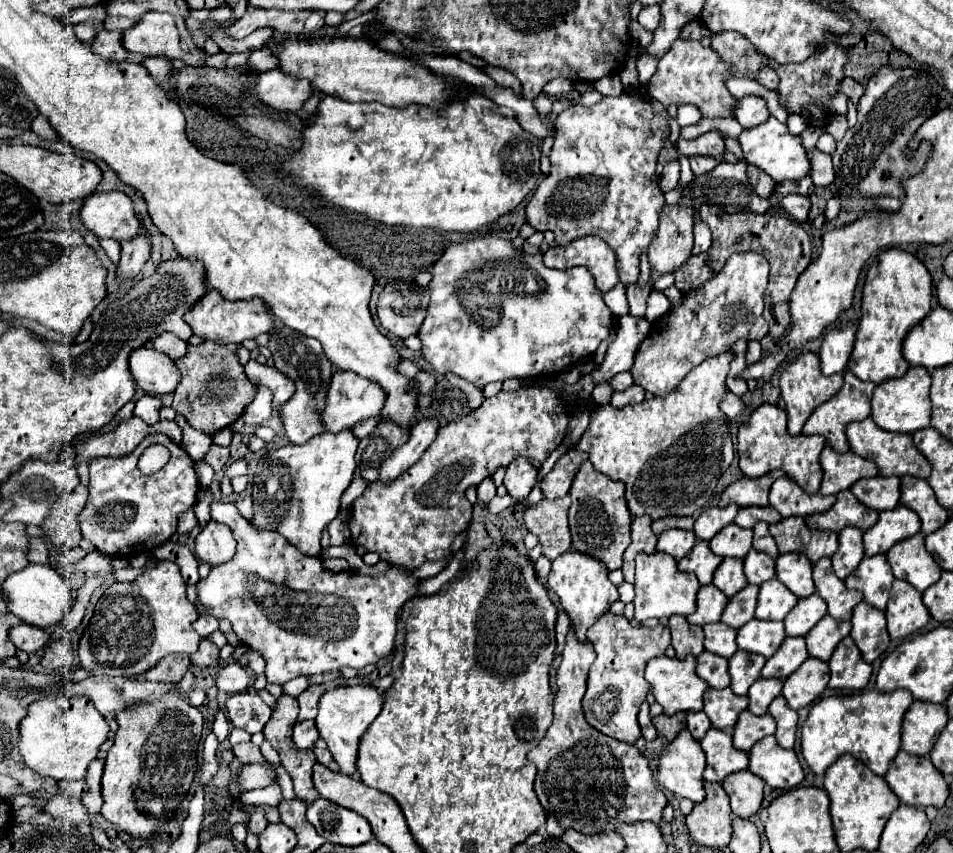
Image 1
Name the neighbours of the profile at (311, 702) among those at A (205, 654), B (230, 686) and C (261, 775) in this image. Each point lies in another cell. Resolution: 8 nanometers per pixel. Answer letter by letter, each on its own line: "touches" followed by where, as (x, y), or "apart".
A: apart
B: apart
C: apart

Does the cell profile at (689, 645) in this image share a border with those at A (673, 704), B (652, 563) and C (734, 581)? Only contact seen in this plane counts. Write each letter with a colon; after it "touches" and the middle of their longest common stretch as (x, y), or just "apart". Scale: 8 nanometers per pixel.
A: touches (685, 657)
B: touches (678, 614)
C: apart

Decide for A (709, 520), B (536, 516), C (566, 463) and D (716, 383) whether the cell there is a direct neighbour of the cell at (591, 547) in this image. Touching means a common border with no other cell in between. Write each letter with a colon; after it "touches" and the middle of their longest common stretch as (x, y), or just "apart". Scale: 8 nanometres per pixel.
A: apart
B: touches (568, 521)
C: touches (575, 475)
D: touches (614, 479)

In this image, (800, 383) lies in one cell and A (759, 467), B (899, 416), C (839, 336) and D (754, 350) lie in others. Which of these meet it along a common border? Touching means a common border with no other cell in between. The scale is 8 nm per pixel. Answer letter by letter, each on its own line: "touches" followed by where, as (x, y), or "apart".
A: touches (786, 426)
B: apart
C: touches (821, 369)
D: apart

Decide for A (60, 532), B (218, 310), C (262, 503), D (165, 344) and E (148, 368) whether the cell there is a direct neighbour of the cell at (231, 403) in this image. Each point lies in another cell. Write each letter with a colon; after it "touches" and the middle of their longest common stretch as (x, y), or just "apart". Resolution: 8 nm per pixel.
A: apart
B: touches (221, 344)
C: apart
D: touches (183, 355)
E: touches (179, 374)

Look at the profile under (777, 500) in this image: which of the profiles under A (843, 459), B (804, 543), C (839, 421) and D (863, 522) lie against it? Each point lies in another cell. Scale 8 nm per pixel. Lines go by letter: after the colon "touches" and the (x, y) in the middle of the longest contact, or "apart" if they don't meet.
A: touches (826, 495)
B: touches (794, 516)
C: apart
D: touches (822, 512)

